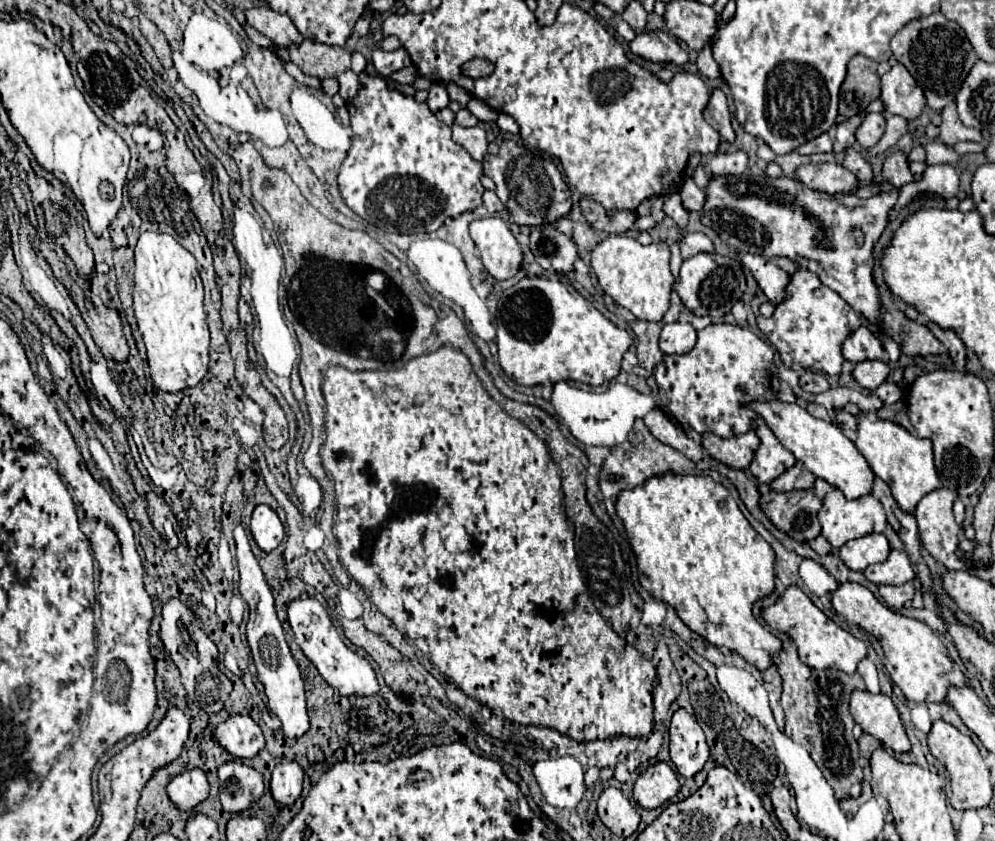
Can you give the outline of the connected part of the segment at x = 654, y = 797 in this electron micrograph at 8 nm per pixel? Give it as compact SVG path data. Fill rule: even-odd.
M655 763L647 767L635 781L633 799L643 809L657 809L671 801L679 793L681 785L675 771L667 763Z

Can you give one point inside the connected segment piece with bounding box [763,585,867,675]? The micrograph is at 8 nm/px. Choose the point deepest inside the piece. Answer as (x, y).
(821, 644)

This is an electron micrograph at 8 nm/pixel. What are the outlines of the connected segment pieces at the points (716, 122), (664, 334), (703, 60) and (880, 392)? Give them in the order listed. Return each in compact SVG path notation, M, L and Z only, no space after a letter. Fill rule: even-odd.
M713 89L711 99L705 107L705 119L709 125L713 125L713 129L719 131L719 135L723 139L727 139L729 143L735 141L735 131L731 127L731 113L727 107L727 99L725 93L721 89Z
M679 321L669 323L661 331L659 349L665 355L683 355L693 349L695 339L697 339L697 333L689 323L679 323Z
M705 43L705 47L699 51L697 67L699 67L699 73L709 77L709 79L717 79L719 77L719 65L715 63L715 59L711 55L711 43Z
M883 383L879 389L877 389L877 397L885 403L885 405L891 405L891 403L897 403L899 397L901 397L901 391L895 383Z

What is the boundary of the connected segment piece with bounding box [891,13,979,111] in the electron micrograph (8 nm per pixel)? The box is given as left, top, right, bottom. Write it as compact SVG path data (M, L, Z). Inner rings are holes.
M935 13L907 23L891 39L891 51L895 59L903 63L907 71L915 77L919 87L923 87L927 105L933 111L941 111L947 105L955 103L955 95L959 93L963 79L969 75L971 67L979 61L963 29L955 21L945 19L943 13Z

